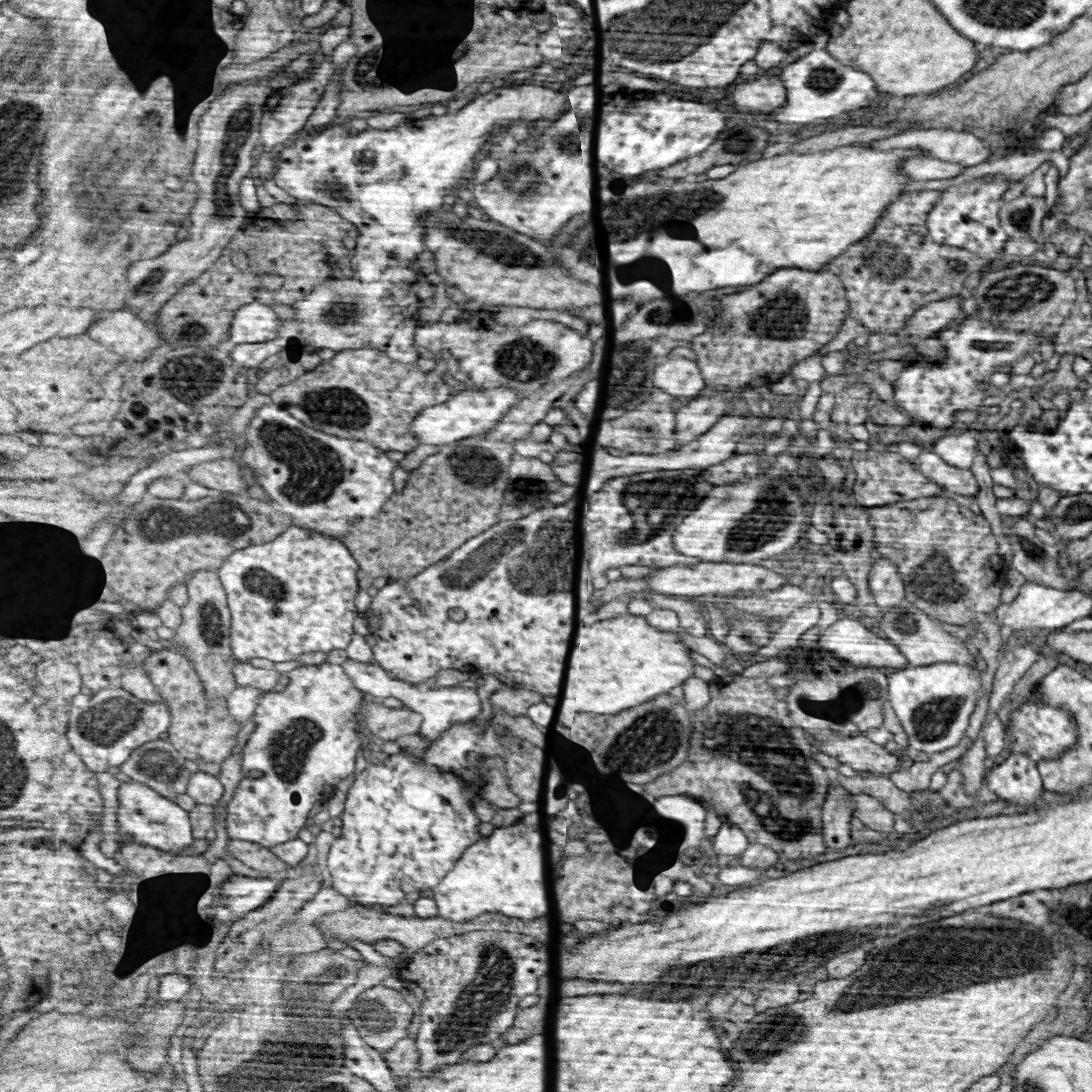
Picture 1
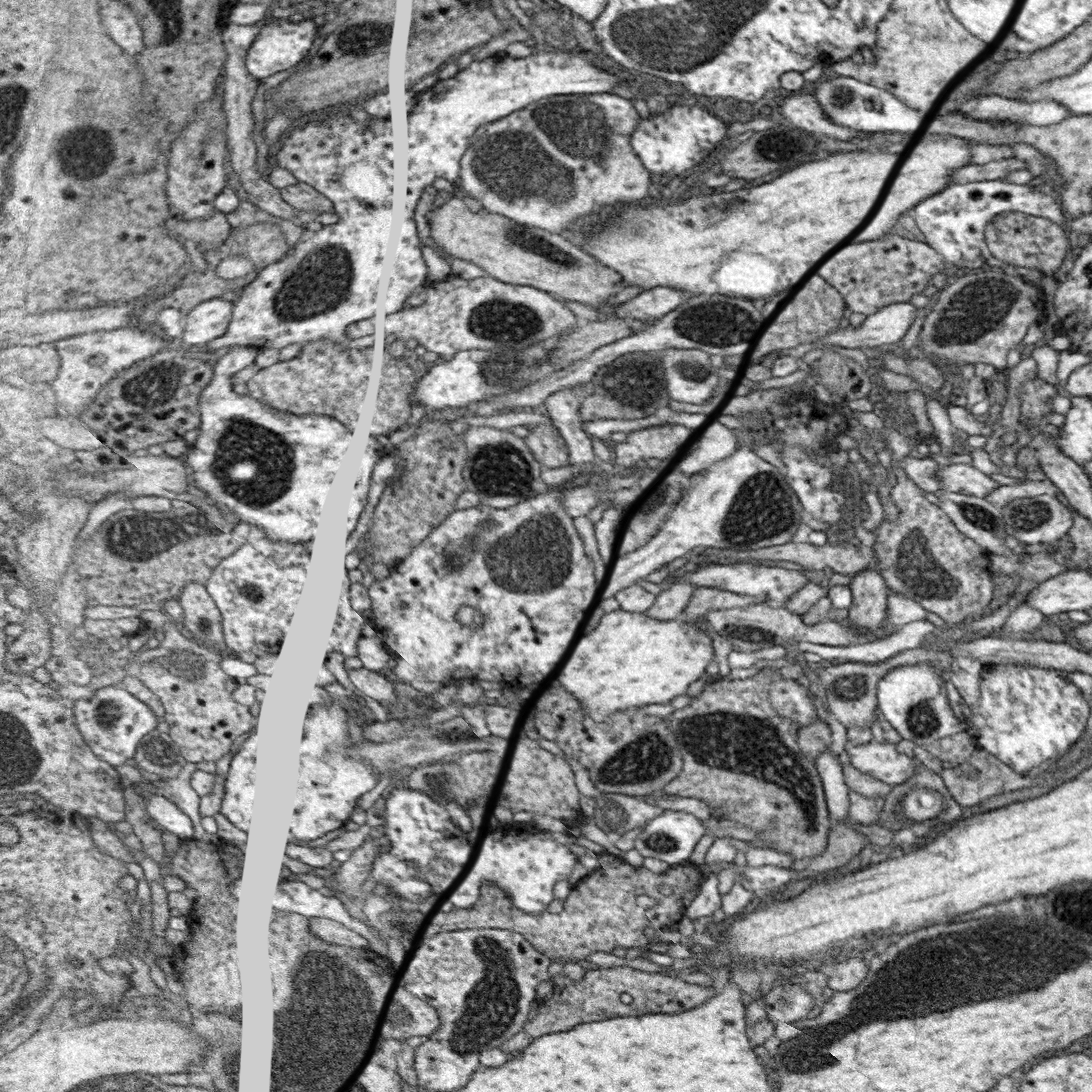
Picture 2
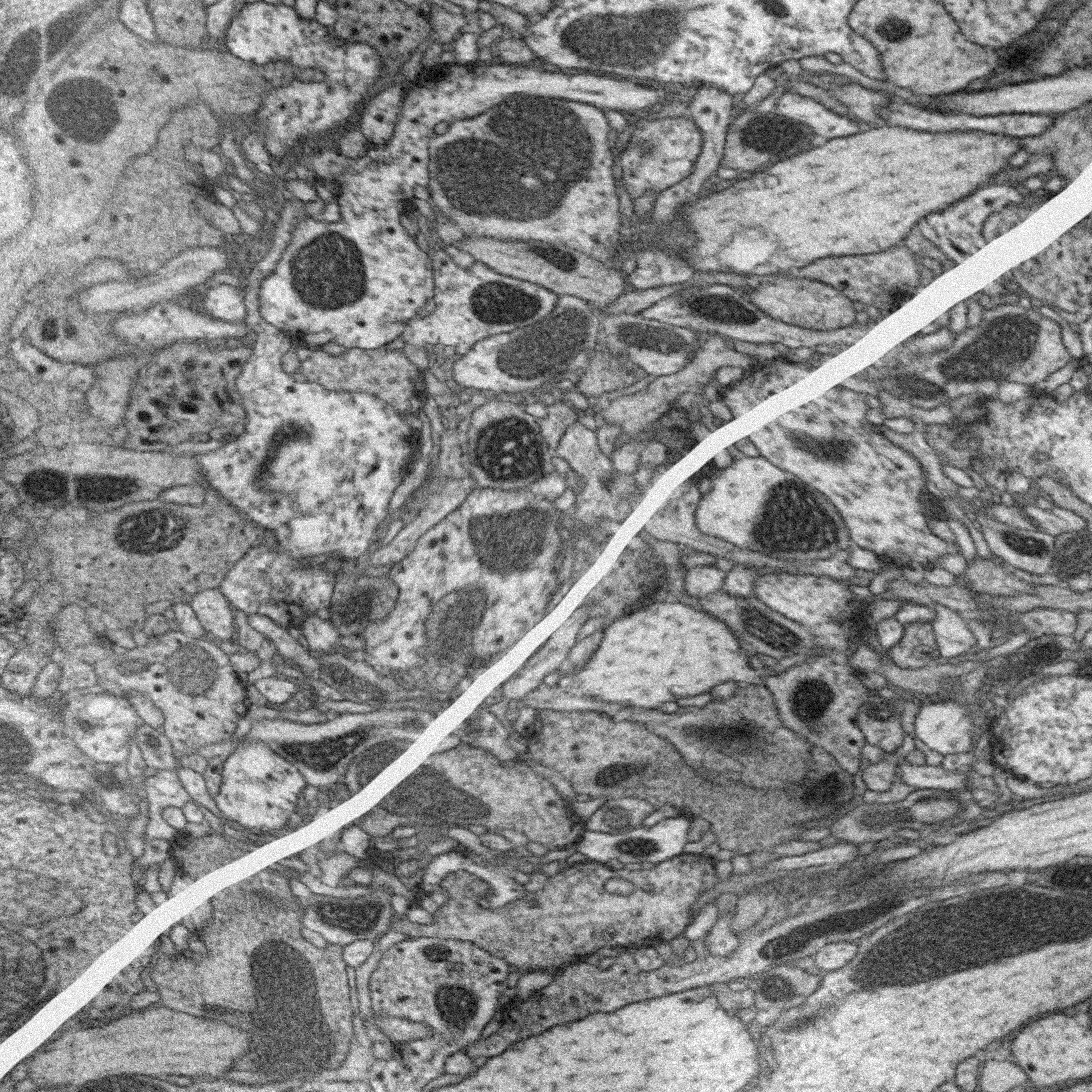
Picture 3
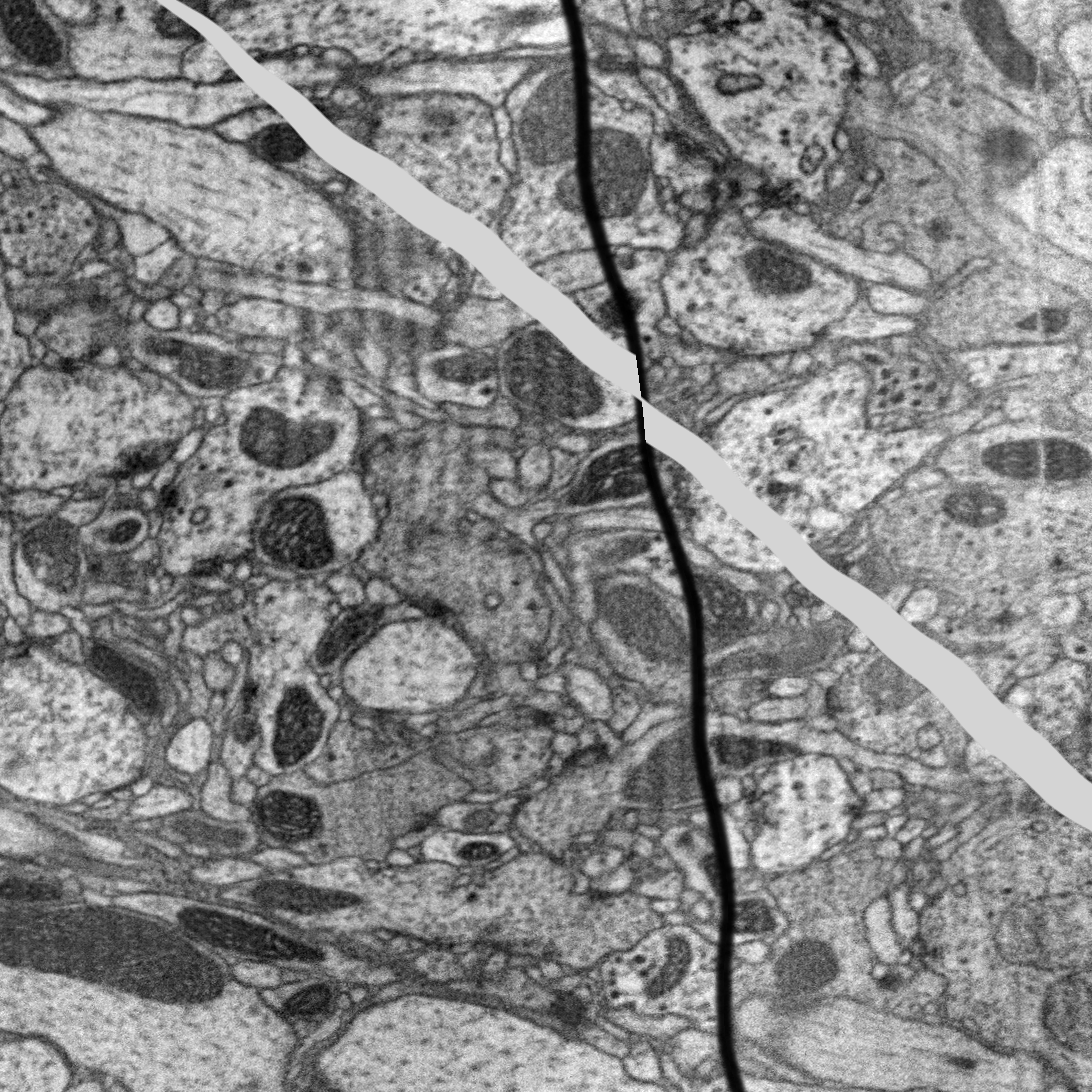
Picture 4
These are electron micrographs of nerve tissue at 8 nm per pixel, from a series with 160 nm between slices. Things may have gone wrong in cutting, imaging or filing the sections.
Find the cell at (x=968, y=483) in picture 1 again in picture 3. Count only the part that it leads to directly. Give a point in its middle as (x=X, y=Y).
(x=1058, y=521)

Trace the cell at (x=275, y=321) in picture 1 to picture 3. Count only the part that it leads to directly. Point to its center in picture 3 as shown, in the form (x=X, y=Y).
(x=229, y=303)

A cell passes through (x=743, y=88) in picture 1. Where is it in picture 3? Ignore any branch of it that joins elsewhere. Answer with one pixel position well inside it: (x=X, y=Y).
(x=824, y=122)

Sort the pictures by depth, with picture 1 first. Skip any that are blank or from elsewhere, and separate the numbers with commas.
1, 2, 3, 4

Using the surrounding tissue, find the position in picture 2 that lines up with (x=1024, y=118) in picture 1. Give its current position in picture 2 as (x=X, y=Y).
(x=1014, y=128)

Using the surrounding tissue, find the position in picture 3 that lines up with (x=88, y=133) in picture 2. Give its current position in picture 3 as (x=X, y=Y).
(x=94, y=90)

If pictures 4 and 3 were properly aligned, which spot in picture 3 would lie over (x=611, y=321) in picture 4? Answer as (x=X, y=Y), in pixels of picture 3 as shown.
(x=516, y=313)

